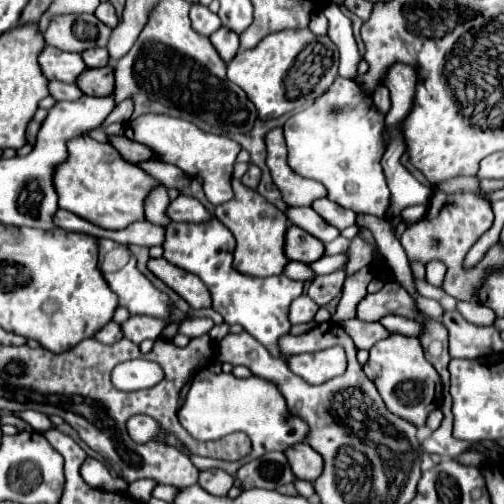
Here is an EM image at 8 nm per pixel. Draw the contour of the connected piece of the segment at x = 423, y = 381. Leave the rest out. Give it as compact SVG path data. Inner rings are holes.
M390 334L370 348L370 358L364 364L364 374L376 384L386 408L416 424L424 426L428 414L442 406L442 384L434 366L424 358L424 350L412 336Z

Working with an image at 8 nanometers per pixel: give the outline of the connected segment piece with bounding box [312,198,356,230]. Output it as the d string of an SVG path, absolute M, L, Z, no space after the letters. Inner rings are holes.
M318 198L318 200L314 200L314 202L312 202L312 208L314 208L328 224L332 224L332 226L338 228L338 230L344 230L344 228L356 224L356 214L354 214L354 212L350 212L350 210L338 206L338 204L334 204L334 202L328 200L328 198Z

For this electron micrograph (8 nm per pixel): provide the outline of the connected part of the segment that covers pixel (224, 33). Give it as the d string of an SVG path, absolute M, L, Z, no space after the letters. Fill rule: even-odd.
M220 28L218 32L214 32L210 36L210 42L220 52L220 58L224 60L224 64L228 64L236 56L236 52L240 48L238 36L232 30L228 30L228 28Z

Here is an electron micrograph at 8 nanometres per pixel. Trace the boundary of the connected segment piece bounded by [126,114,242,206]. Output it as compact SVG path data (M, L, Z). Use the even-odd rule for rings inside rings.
M142 114L134 122L130 120L126 124L126 136L130 140L136 140L144 146L148 146L158 160L168 162L178 166L182 172L188 176L200 176L204 182L204 192L206 198L218 206L234 198L232 192L232 174L234 174L234 162L242 146L226 136L216 136L210 132L200 130L192 122L184 122L182 118L172 118L164 114ZM134 126L136 126L136 136L134 136Z

